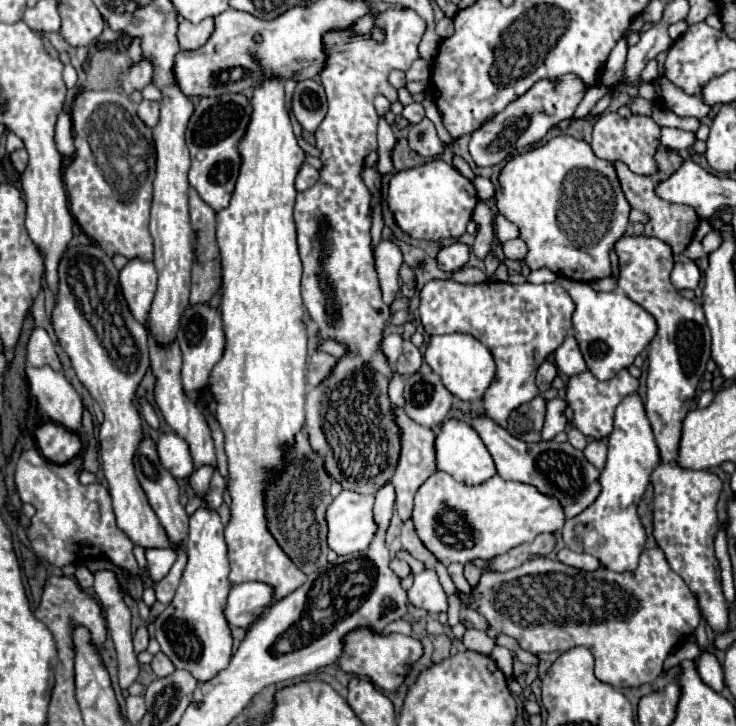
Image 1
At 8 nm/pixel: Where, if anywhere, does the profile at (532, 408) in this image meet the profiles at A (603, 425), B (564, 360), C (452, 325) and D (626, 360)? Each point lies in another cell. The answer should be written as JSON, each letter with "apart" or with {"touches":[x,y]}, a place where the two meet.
{"A":"apart","B":"apart","C":{"touches":[520,405]},"D":"apart"}

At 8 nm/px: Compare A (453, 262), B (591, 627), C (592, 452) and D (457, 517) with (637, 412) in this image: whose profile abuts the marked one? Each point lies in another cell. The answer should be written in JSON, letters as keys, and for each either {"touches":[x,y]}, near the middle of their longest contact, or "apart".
{"A":"apart","B":{"touches":[623,571]},"C":{"touches":[606,455]},"D":{"touches":[563,525]}}

